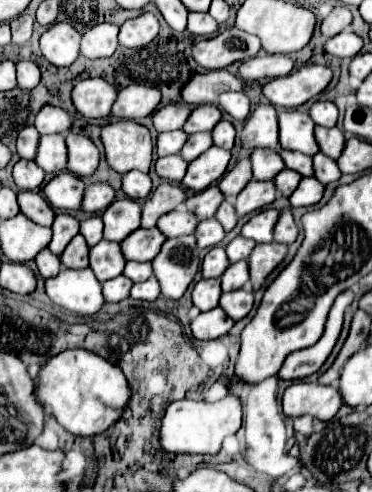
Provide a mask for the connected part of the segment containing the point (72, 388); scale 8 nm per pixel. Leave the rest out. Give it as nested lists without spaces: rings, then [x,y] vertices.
[[[70,349],[54,355],[40,367],[36,399],[66,431],[74,435],[96,435],[120,419],[130,399],[130,389],[120,367],[86,349]]]

